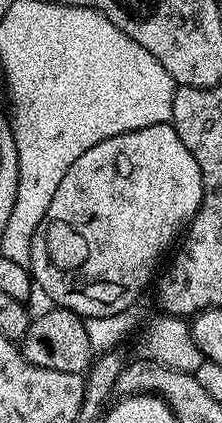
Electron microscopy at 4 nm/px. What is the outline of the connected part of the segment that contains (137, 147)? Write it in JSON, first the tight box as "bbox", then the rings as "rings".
{"bbox":[29,124,202,319],"rings":[[[173,124],[153,125],[120,135],[112,135],[112,139],[104,139],[104,143],[96,143],[96,147],[88,147],[88,151],[84,151],[84,155],[80,155],[80,159],[76,159],[76,163],[72,163],[72,167],[68,167],[68,175],[64,175],[64,179],[60,179],[60,187],[56,187],[56,195],[52,195],[52,203],[48,203],[48,211],[44,215],[40,227],[36,227],[36,235],[32,239],[29,272],[34,272],[35,283],[54,300],[51,302],[57,308],[77,313],[83,319],[111,317],[117,313],[127,312],[131,308],[130,304],[145,291],[146,284],[150,280],[150,284],[155,280],[154,268],[157,267],[158,260],[162,256],[165,258],[171,252],[172,246],[179,240],[180,234],[189,226],[190,220],[197,215],[201,202],[202,172],[192,151],[188,151],[188,147],[184,147]]]}

